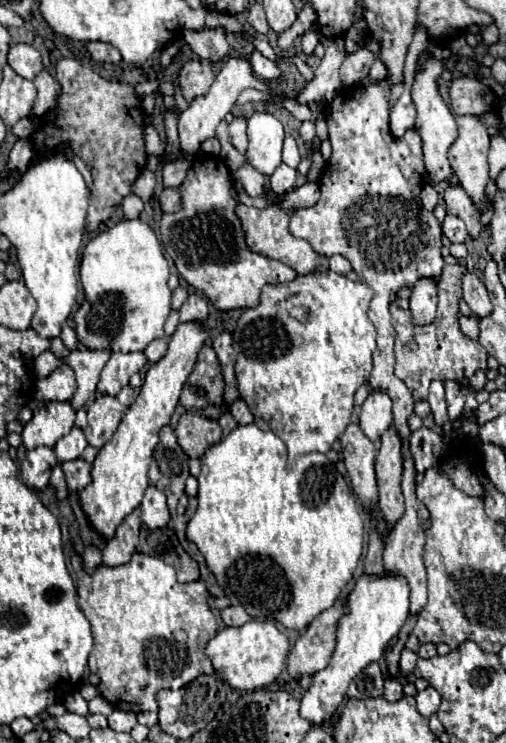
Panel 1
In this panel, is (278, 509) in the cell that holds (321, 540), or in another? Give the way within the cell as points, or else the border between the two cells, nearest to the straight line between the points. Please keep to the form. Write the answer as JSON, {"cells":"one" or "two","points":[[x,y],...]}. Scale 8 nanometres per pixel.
{"cells":"one","points":[[279,527]]}

